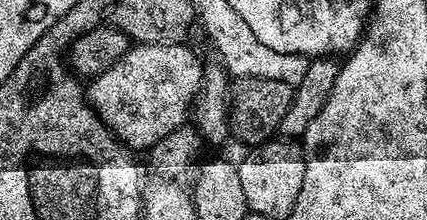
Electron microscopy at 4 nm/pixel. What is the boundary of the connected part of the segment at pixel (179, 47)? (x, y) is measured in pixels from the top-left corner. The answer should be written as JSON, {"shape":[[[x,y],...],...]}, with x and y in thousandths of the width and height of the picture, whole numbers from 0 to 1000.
{"shape":[[[431,195],[311,200],[267,305],[213,355],[201,405],[204,455],[302,682],[354,682],[370,632],[424,582],[438,532],[443,545],[445,500],[478,373],[480,282],[436,209]]]}

